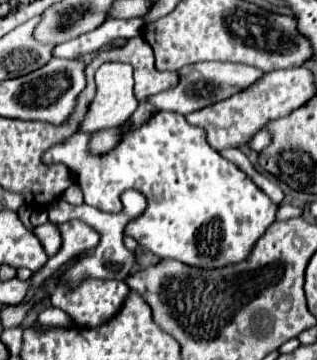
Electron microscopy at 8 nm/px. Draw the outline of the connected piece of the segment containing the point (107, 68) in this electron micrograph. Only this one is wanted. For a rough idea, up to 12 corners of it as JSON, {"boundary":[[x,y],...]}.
{"boundary":[[130,64],[98,68],[98,92],[80,126],[126,122],[138,106]]}

